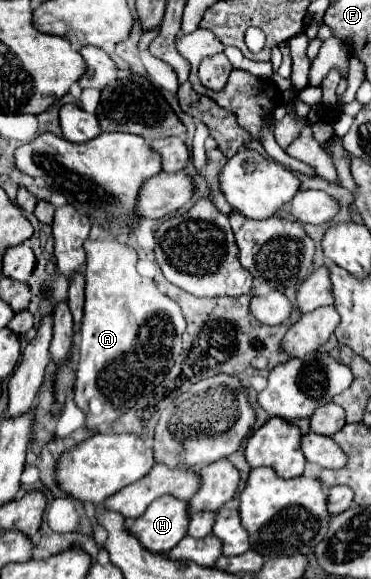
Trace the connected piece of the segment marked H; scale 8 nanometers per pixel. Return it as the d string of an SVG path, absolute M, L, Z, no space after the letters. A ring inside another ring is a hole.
M157 499L149 509L127 525L127 531L139 539L151 553L169 553L185 535L189 523L189 505L179 499Z

